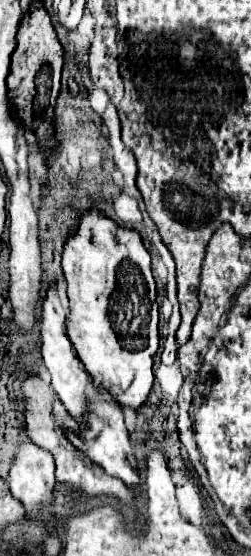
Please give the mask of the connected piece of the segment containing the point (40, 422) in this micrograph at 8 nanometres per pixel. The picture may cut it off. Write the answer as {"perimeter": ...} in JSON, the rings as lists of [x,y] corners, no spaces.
{"perimeter":[[[30,374],[24,380],[24,384],[22,384],[22,392],[24,392],[24,398],[26,398],[28,436],[30,436],[30,440],[36,446],[40,446],[42,450],[48,450],[54,456],[58,482],[68,484],[68,486],[84,492],[88,498],[94,498],[94,496],[114,496],[114,492],[126,492],[126,486],[118,478],[108,476],[100,464],[92,462],[80,448],[76,448],[70,442],[66,430],[76,432],[76,422],[72,422],[72,418],[68,418],[68,412],[64,410],[62,402],[54,396],[48,378],[38,376],[38,374]]]}

